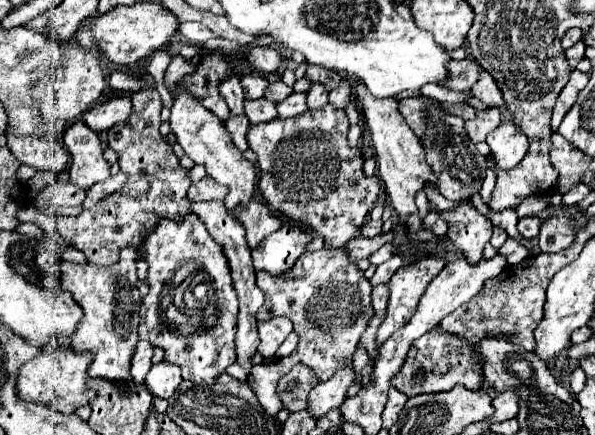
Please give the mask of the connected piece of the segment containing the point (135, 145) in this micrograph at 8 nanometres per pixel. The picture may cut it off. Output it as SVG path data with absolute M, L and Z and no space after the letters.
M142 90L132 96L134 118L120 122L108 130L108 144L118 154L120 172L128 176L122 190L102 198L94 208L82 210L78 216L56 216L60 234L70 240L84 256L100 266L118 262L118 254L126 246L136 246L138 260L144 260L142 242L158 226L162 218L182 222L190 214L186 190L192 186L190 170L180 166L172 146L160 134L162 100L158 90Z

